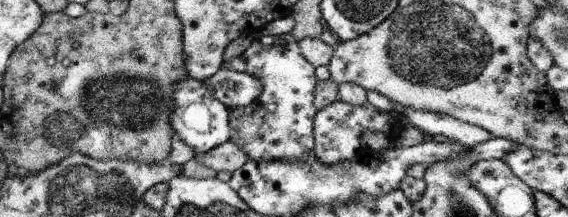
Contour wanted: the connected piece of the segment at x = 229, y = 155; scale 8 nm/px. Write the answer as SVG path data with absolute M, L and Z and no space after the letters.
M230 141L212 148L206 154L200 154L200 156L196 154L195 158L198 158L198 162L206 164L208 168L212 168L216 173L220 170L234 173L248 162L246 152Z

